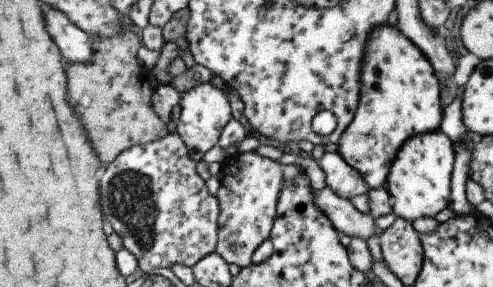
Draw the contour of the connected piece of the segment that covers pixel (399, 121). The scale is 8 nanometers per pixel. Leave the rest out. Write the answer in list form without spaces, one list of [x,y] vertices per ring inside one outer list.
[[[379,25],[368,38],[363,59],[363,86],[355,120],[339,139],[338,152],[357,169],[372,189],[386,187],[392,164],[400,148],[412,136],[441,129],[445,109],[441,97],[441,81],[430,58],[398,26]]]

